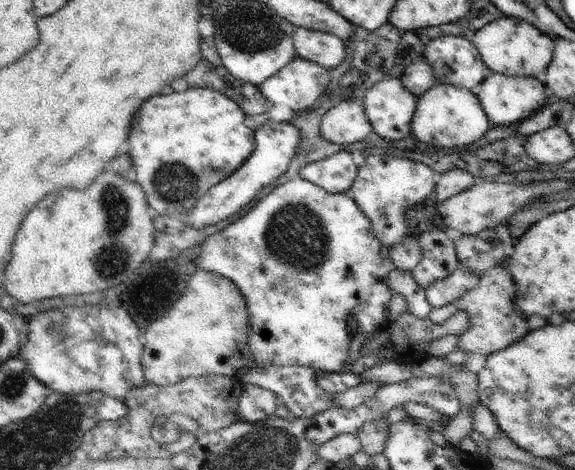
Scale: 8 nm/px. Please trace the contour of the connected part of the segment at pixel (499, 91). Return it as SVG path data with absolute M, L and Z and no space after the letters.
M492 73L484 82L480 83L480 92L476 94L484 112L490 119L492 126L503 127L511 124L523 123L532 118L546 104L546 100L553 92L537 77L511 77L502 73Z

